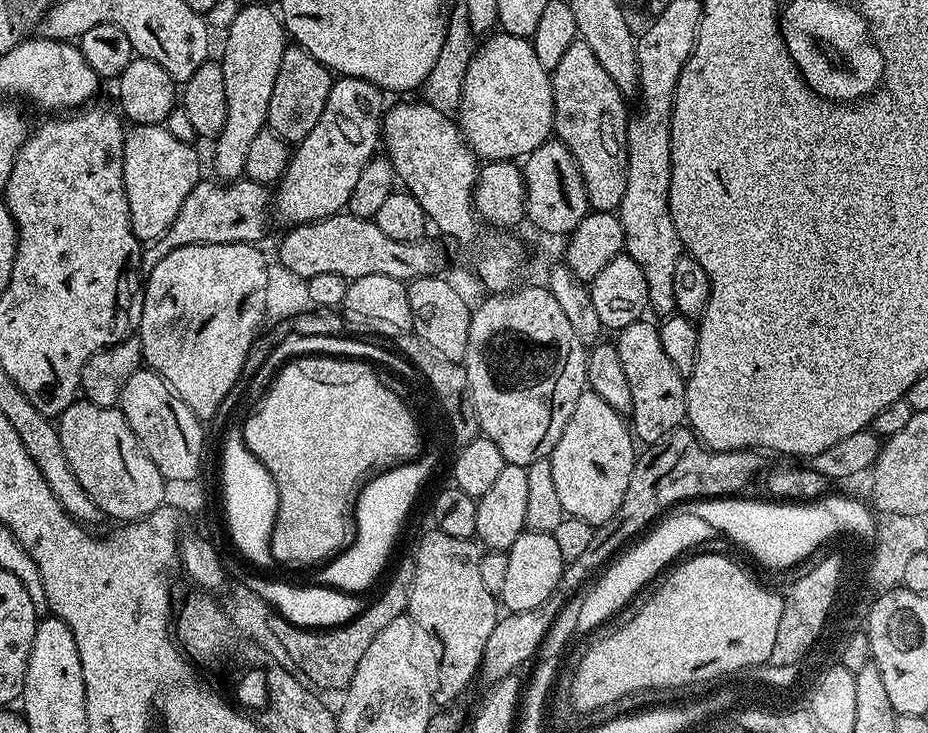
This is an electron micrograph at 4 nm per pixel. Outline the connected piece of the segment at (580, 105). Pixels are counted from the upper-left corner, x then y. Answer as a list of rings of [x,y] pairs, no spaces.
[[[576,39],[566,50],[562,62],[551,69],[552,93],[554,94],[554,136],[570,150],[578,170],[582,174],[584,189],[588,195],[588,203],[598,211],[613,212],[619,209],[622,194],[626,194],[626,166],[628,165],[628,122],[630,108],[627,108],[626,97],[614,86],[610,74],[602,70],[602,62],[594,58],[594,50],[586,46],[582,39]]]

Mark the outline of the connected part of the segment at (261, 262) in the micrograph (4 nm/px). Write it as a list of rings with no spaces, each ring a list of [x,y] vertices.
[[[255,243],[182,246],[155,261],[157,264],[153,266],[152,273],[148,276],[148,285],[144,288],[144,305],[140,308],[140,333],[138,333],[140,349],[144,355],[143,363],[153,372],[157,372],[179,394],[182,402],[186,402],[186,406],[190,406],[190,410],[204,422],[212,420],[222,400],[226,398],[226,394],[235,386],[236,380],[241,379],[240,371],[246,360],[247,352],[266,324],[266,278],[269,261],[256,248],[259,247]]]

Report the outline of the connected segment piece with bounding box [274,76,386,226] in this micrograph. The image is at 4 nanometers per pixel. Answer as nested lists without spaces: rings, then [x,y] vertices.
[[[340,76],[333,83],[330,98],[326,98],[326,106],[322,106],[322,118],[318,118],[314,130],[310,130],[310,134],[306,134],[306,138],[295,145],[288,168],[275,185],[275,219],[277,216],[284,226],[313,224],[316,220],[343,213],[351,205],[354,185],[358,183],[362,170],[366,170],[366,166],[377,155],[378,145],[382,140],[382,117],[386,111],[384,99],[386,96],[381,89],[353,76]]]

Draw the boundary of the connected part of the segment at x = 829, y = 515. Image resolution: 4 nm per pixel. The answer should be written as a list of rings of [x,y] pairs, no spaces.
[[[825,494],[818,500],[807,502],[773,502],[764,500],[740,500],[744,498],[701,498],[690,500],[683,505],[683,512],[703,518],[721,537],[729,536],[736,544],[741,544],[754,559],[768,568],[792,568],[812,556],[823,544],[836,540],[839,536],[857,536],[860,540],[871,541],[877,535],[878,516],[867,503],[855,500],[852,496],[832,496]]]

